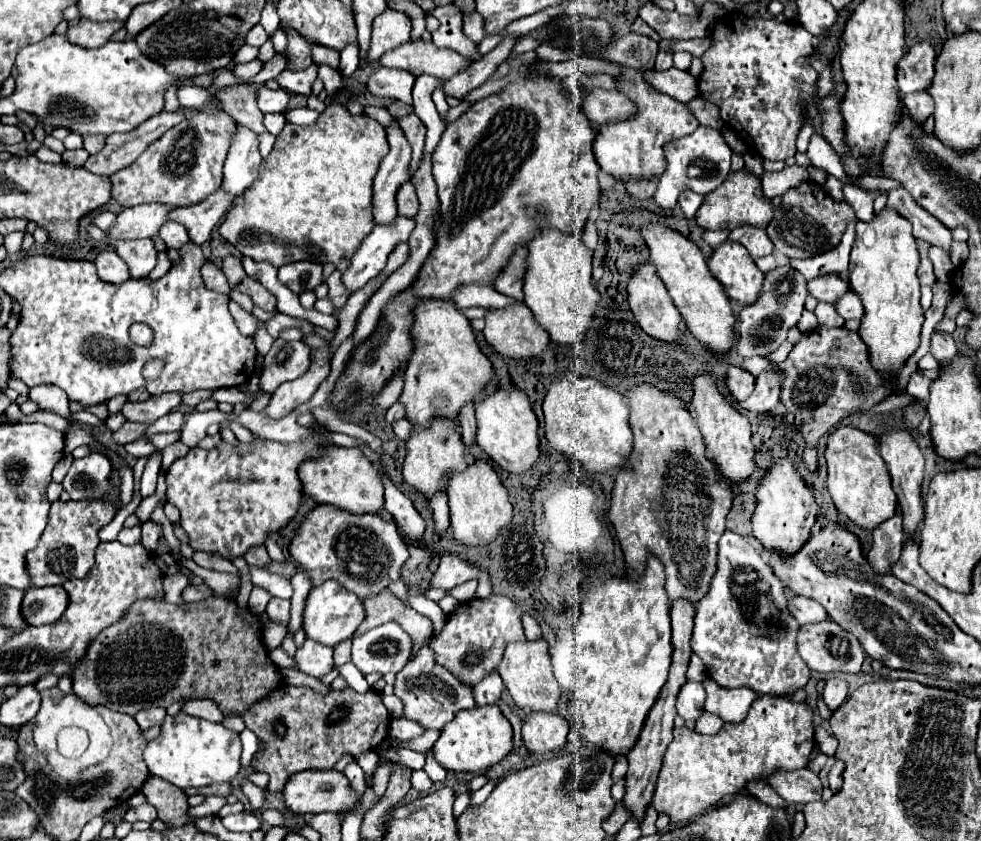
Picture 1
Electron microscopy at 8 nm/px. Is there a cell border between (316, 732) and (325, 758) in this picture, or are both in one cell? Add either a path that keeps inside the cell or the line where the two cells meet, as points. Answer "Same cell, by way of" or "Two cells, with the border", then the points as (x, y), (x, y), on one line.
Same cell, by way of (321, 744)

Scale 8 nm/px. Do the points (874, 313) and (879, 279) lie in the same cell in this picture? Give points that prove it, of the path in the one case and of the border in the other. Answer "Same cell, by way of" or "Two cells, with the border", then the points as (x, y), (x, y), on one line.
Same cell, by way of (872, 296)

